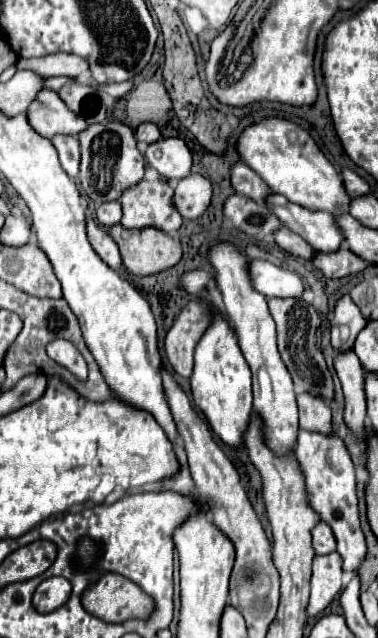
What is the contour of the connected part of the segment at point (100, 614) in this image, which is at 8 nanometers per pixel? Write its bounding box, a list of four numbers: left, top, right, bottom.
[82,572,154,622]

